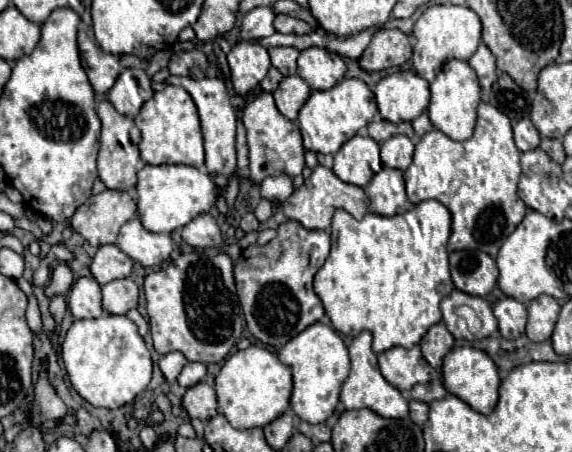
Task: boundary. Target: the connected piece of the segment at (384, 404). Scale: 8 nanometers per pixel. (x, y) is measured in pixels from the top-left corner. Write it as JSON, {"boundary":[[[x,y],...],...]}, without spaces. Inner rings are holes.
{"boundary":[[[362,331],[358,337],[354,337],[354,341],[350,345],[350,361],[352,361],[352,371],[350,371],[348,379],[344,381],[342,393],[340,393],[340,401],[346,405],[346,409],[366,407],[366,409],[376,411],[380,417],[388,417],[388,419],[408,417],[408,401],[396,387],[392,387],[382,377],[382,373],[378,369],[376,353],[372,351],[372,335],[368,331]]]}

